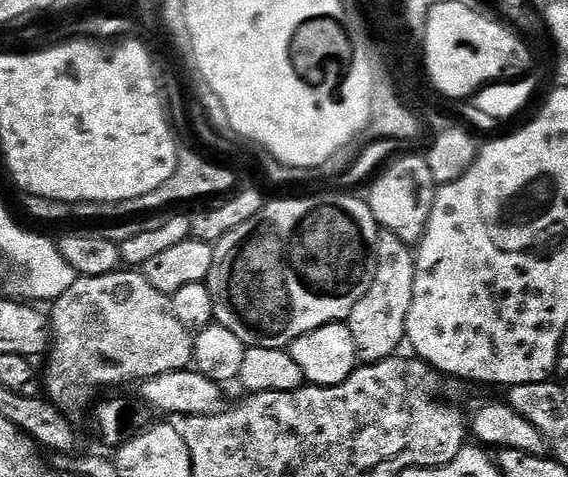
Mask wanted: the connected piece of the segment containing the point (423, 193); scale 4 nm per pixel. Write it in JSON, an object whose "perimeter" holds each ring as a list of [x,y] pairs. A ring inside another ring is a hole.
{"perimeter":[[[397,156],[388,162],[382,170],[383,176],[388,177],[422,177],[424,181],[416,181],[411,185],[408,181],[392,181],[386,186],[380,179],[373,180],[367,186],[366,200],[374,219],[381,229],[398,235],[406,244],[416,247],[426,235],[426,229],[430,223],[430,215],[434,211],[434,199],[436,198],[437,184],[430,178],[430,167],[427,156],[403,157]]]}

